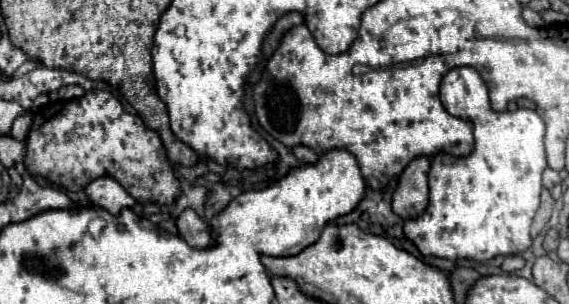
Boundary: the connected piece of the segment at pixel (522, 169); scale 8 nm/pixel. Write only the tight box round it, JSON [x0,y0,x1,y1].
[405,67,547,261]

